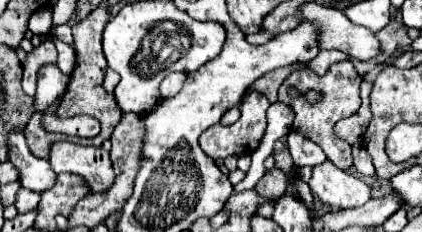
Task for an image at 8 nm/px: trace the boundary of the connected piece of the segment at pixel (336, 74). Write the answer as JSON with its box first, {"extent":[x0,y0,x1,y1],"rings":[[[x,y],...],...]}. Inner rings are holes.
{"extent":[279,61,361,169],"rings":[[[341,61],[341,63],[335,63],[329,67],[329,71],[325,75],[317,75],[309,69],[297,69],[293,71],[281,85],[279,89],[279,101],[291,105],[291,109],[295,111],[295,121],[293,121],[293,131],[305,135],[307,139],[315,141],[323,151],[325,155],[329,157],[329,161],[333,161],[339,169],[349,169],[353,165],[353,157],[351,157],[351,145],[337,139],[335,133],[333,133],[333,125],[343,119],[343,117],[349,117],[353,113],[357,113],[357,109],[361,107],[361,97],[359,97],[359,87],[361,87],[361,75],[355,71],[353,63],[349,61]],[[295,85],[299,91],[307,91],[307,89],[315,89],[315,91],[321,91],[323,93],[323,101],[319,105],[309,105],[307,101],[303,99],[291,99],[289,97],[289,87]]]}

